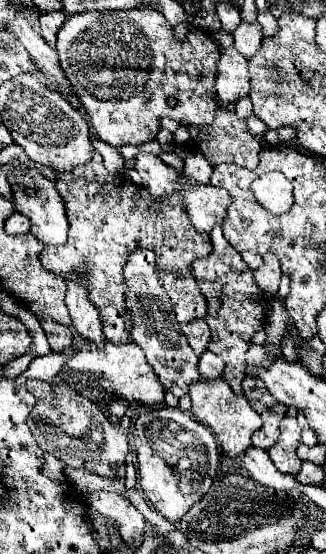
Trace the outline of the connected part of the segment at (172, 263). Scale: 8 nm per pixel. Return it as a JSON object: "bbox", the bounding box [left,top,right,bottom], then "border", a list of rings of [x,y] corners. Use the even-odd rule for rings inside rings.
{"bbox":[40,152,212,344],"border":[[[98,152],[94,154],[92,164],[76,166],[70,172],[58,172],[56,188],[64,198],[68,212],[68,242],[62,246],[46,246],[40,254],[40,262],[48,272],[54,272],[64,280],[70,280],[76,272],[84,274],[82,286],[86,288],[90,302],[100,312],[106,340],[114,344],[132,342],[132,314],[126,302],[128,286],[122,270],[136,246],[156,254],[156,272],[166,288],[178,322],[190,322],[206,316],[206,300],[202,300],[202,292],[198,292],[198,284],[194,284],[194,276],[190,276],[190,264],[196,258],[208,256],[212,252],[212,242],[210,236],[202,236],[190,224],[179,194],[171,194],[165,199],[148,196],[150,192],[136,186],[128,176],[108,172]],[[136,194],[146,194],[146,198],[136,200]]]}

